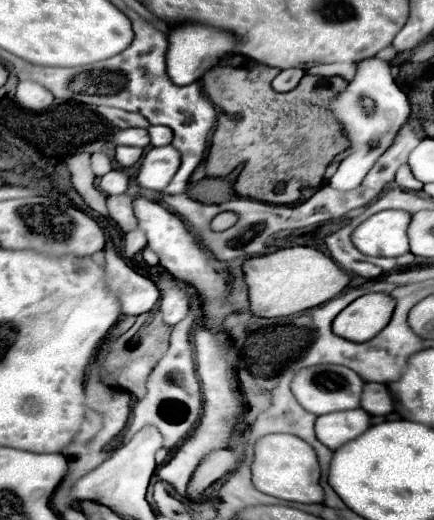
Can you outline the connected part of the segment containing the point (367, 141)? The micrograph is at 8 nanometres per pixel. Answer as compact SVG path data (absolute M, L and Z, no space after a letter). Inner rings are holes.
M367 58L357 64L357 74L351 80L351 84L337 96L337 100L331 106L335 118L345 126L347 136L351 140L351 154L341 160L337 172L331 176L329 184L335 190L349 192L355 190L365 174L371 170L373 162L389 148L389 142L393 142L397 128L401 128L401 122L409 118L409 100L405 92L395 84L395 78L391 74L389 62L383 62L379 58ZM363 104L373 104L371 112L365 110Z

